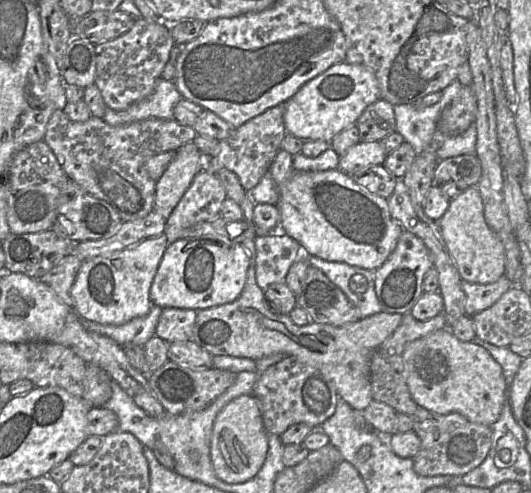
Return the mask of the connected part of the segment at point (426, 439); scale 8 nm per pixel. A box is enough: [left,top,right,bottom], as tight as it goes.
[410,407,492,477]

